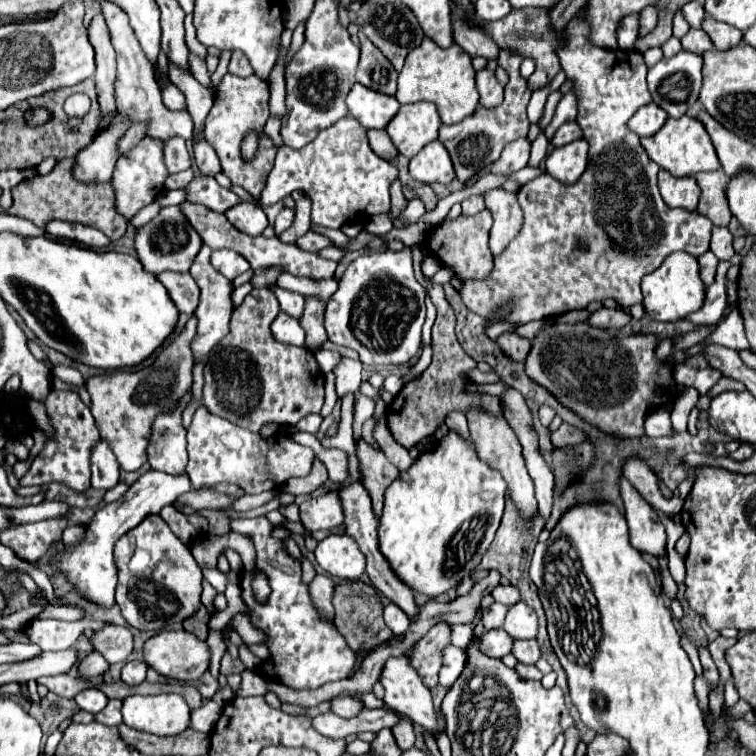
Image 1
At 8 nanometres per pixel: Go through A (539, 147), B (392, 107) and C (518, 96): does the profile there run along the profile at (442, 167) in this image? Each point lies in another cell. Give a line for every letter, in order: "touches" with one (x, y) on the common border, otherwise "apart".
A: apart
B: apart
C: touches (449, 156)

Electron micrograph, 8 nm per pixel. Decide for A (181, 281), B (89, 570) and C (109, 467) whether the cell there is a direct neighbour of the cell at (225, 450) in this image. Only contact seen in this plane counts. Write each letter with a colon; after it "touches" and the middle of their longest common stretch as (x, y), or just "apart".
A: apart
B: touches (189, 478)
C: apart

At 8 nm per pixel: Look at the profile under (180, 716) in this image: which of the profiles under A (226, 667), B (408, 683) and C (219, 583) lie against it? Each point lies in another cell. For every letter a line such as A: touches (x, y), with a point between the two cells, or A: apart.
A: apart
B: apart
C: apart

